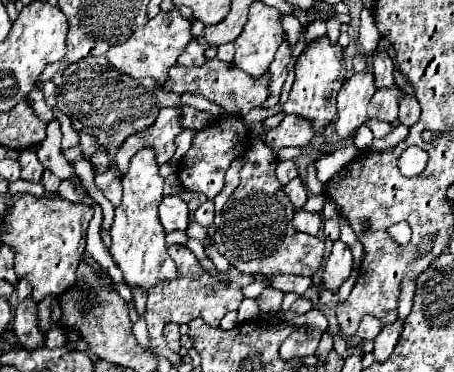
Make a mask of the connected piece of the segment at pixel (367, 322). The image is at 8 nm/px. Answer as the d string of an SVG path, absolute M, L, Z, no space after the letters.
M365 314L359 322L359 328L357 328L357 336L361 340L373 340L377 336L377 332L381 332L381 324L375 316L371 314Z

